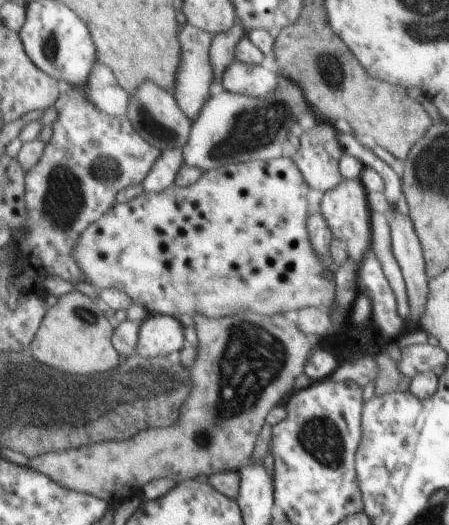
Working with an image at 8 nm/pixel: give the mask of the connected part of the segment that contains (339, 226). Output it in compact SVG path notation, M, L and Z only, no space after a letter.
M360 178L343 179L331 190L324 192L321 200L321 214L326 218L334 236L347 244L350 259L357 263L357 267L364 259L364 253L370 245L370 211L366 203L366 193L360 183Z

